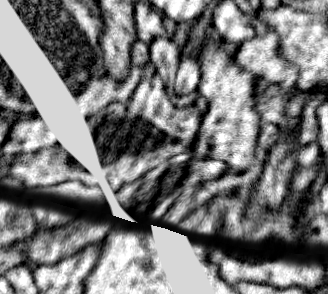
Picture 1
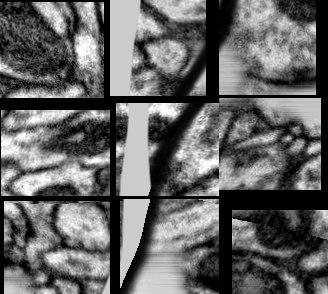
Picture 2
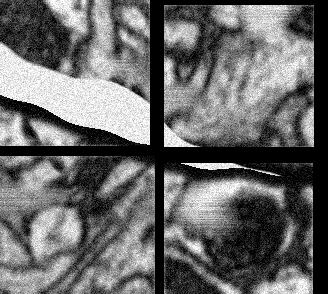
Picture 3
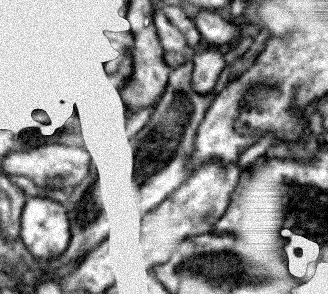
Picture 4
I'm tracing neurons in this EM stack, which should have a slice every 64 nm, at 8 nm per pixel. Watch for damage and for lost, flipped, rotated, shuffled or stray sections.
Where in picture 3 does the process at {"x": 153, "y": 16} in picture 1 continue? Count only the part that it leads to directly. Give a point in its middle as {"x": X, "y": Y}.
{"x": 129, "y": 17}

